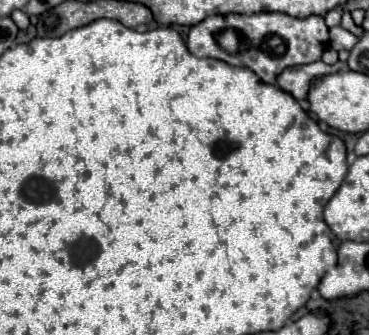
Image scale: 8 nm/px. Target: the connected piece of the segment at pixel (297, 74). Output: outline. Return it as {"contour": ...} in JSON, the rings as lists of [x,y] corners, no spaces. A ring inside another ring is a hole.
{"contour":[[[312,62],[310,66],[294,66],[294,68],[282,70],[276,84],[280,86],[280,90],[288,92],[294,100],[302,102],[308,94],[308,86],[310,86],[312,78],[322,76],[322,74],[330,74],[330,72],[338,72],[338,70],[346,70],[346,64],[338,62],[334,66],[328,66],[324,62]]]}

